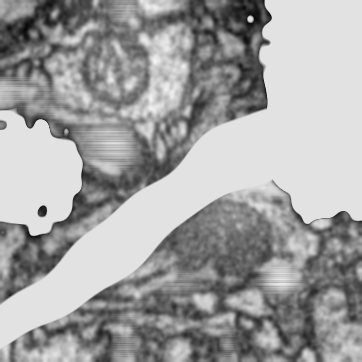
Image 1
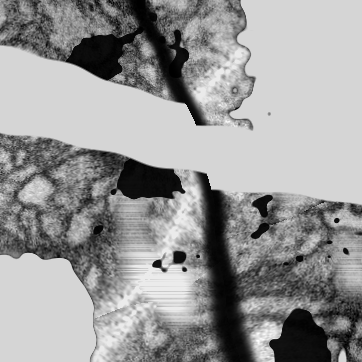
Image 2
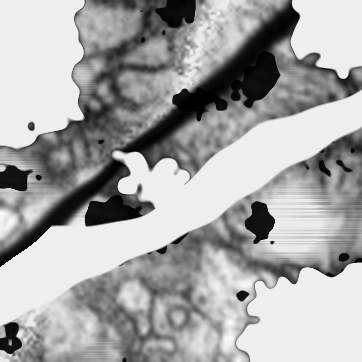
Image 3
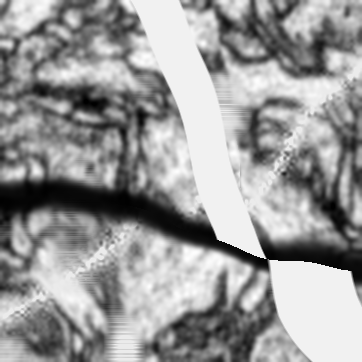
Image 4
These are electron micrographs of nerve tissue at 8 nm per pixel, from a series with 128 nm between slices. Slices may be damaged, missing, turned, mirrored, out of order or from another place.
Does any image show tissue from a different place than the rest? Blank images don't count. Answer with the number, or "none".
none

